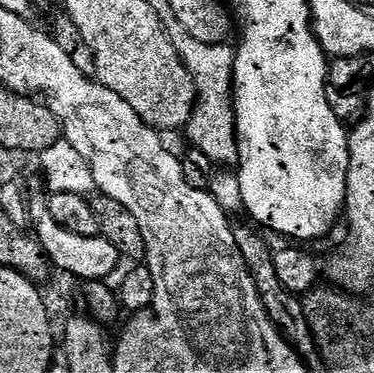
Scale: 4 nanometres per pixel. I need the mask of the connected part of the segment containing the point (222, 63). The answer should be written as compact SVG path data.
M226 42L201 43L200 51L193 56L192 70L199 88L199 103L206 108L195 109L184 127L189 142L207 158L218 163L235 167L242 158L242 148L237 129L237 117L233 106L233 77L235 49Z

